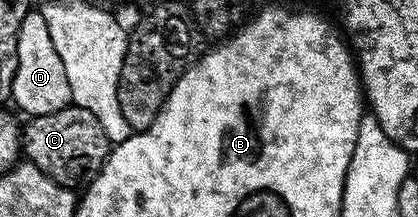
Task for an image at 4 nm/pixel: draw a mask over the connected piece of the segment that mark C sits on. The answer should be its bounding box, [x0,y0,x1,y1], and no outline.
[21,104,112,189]

